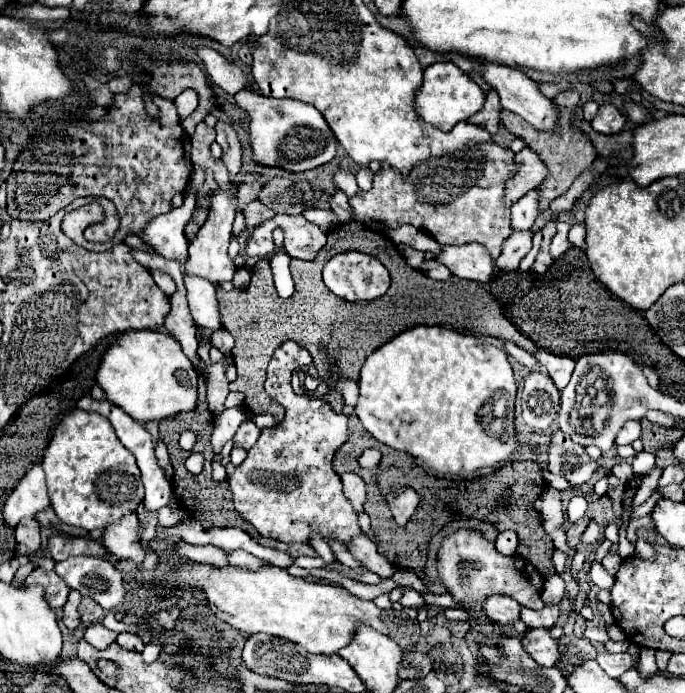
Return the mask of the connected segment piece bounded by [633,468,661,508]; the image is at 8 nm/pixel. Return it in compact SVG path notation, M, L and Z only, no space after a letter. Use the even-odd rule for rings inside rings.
M653 468L651 472L647 472L647 474L643 476L643 480L641 480L641 490L637 490L637 494L635 494L633 508L641 506L641 504L653 494L653 490L655 490L659 478L661 478L661 470L659 470L659 468Z

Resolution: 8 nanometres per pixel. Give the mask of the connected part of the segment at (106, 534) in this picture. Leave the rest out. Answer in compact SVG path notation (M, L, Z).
M131 512L127 518L107 526L107 530L103 530L103 544L119 560L129 558L141 564L145 560L145 550L137 538L137 514Z

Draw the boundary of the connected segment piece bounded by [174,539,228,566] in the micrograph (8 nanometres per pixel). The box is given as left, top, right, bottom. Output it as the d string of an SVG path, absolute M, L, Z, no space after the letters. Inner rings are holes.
M179 539L174 544L174 551L182 557L195 562L209 562L216 566L227 566L227 552L213 545L195 546Z

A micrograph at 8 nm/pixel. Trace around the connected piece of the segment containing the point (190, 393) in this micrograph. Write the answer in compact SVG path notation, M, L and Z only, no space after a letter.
M157 330L123 332L103 354L95 374L107 400L137 422L163 420L179 412L191 412L197 404L197 372L183 354L179 342Z

